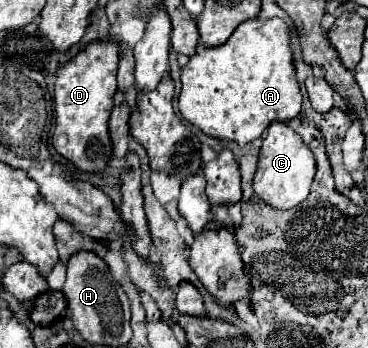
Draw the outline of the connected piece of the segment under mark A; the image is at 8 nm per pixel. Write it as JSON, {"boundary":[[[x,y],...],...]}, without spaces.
{"boundary":[[[250,19],[232,33],[220,47],[198,45],[196,55],[182,67],[182,91],[178,97],[180,113],[186,121],[196,125],[210,137],[222,141],[236,141],[240,147],[262,137],[272,121],[290,121],[300,113],[302,93],[296,79],[294,57],[290,49],[290,31],[282,19]]]}

